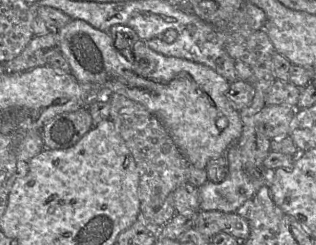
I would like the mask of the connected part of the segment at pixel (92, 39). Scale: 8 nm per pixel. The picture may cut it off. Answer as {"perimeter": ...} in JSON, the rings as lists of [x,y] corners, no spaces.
{"perimeter":[[[72,19],[56,34],[60,53],[68,60],[71,73],[79,82],[100,87],[103,93],[122,94],[142,104],[161,121],[190,165],[198,169],[206,169],[211,160],[225,156],[231,144],[239,139],[242,122],[239,112],[233,108],[227,98],[230,83],[206,65],[162,55],[150,49],[143,40],[133,43],[134,61],[129,61],[114,47],[114,39],[108,32],[98,30],[79,19]]]}

